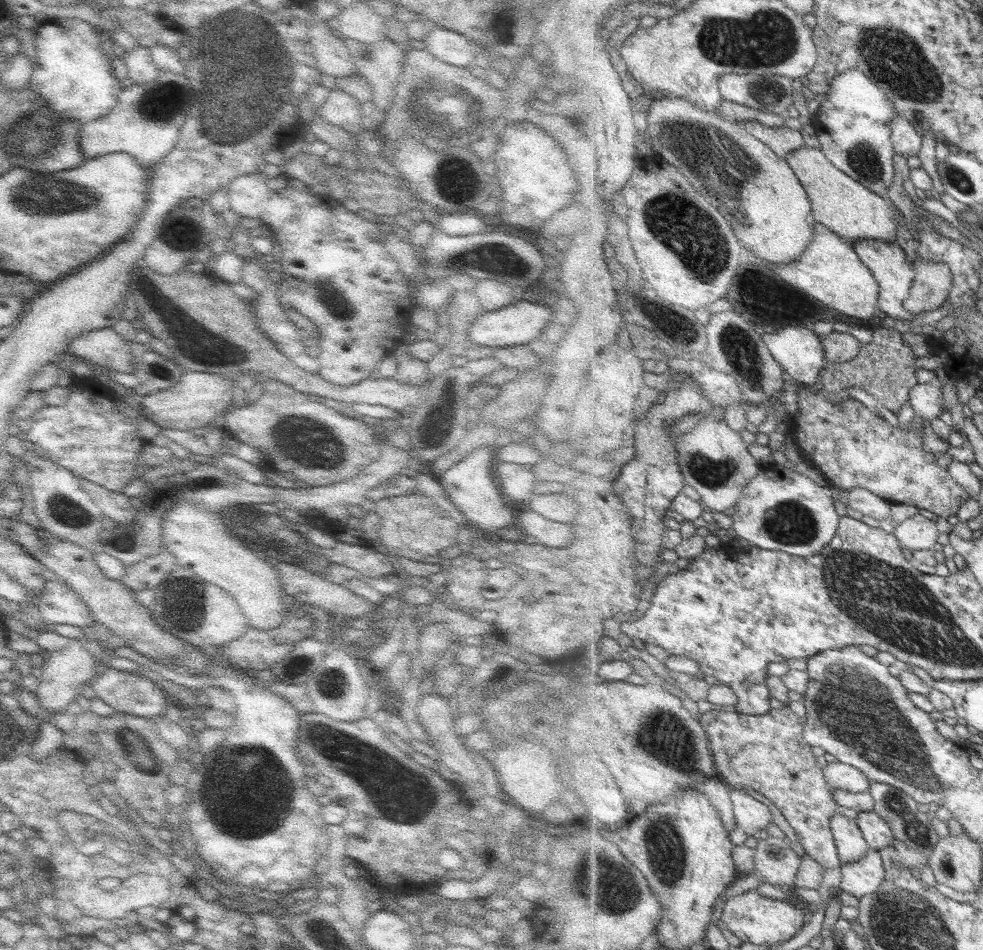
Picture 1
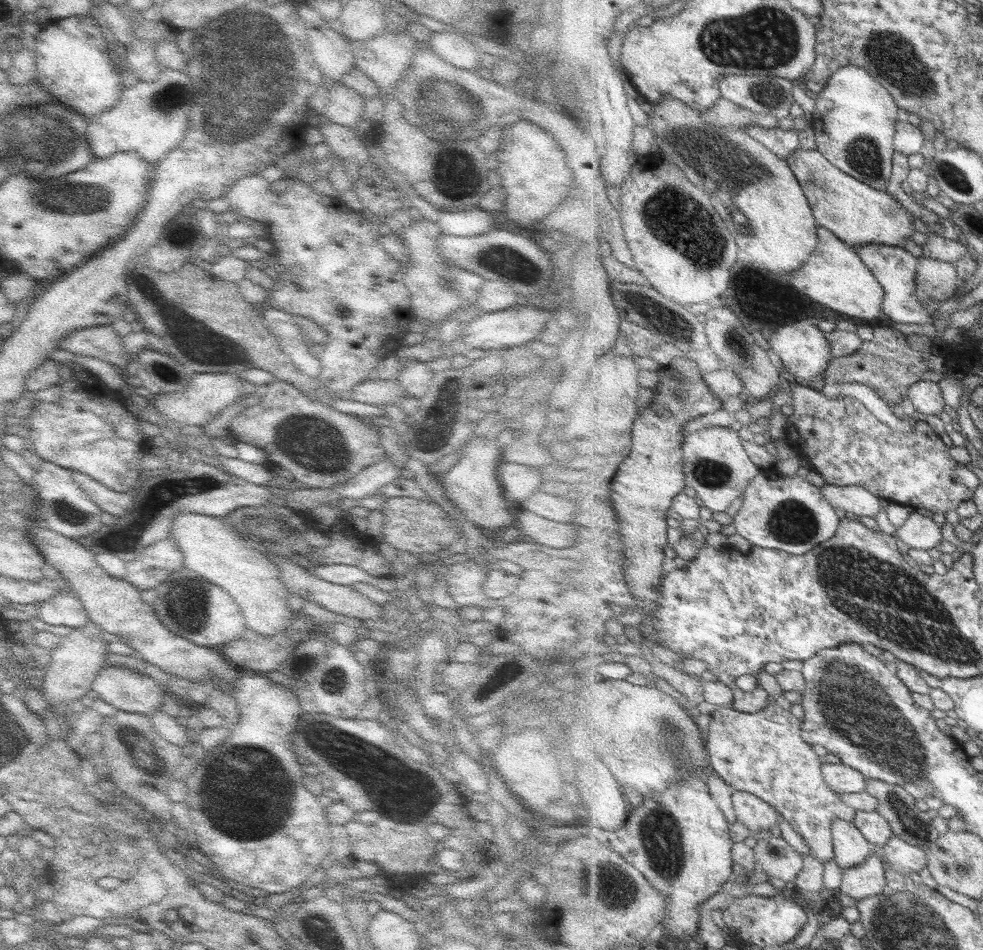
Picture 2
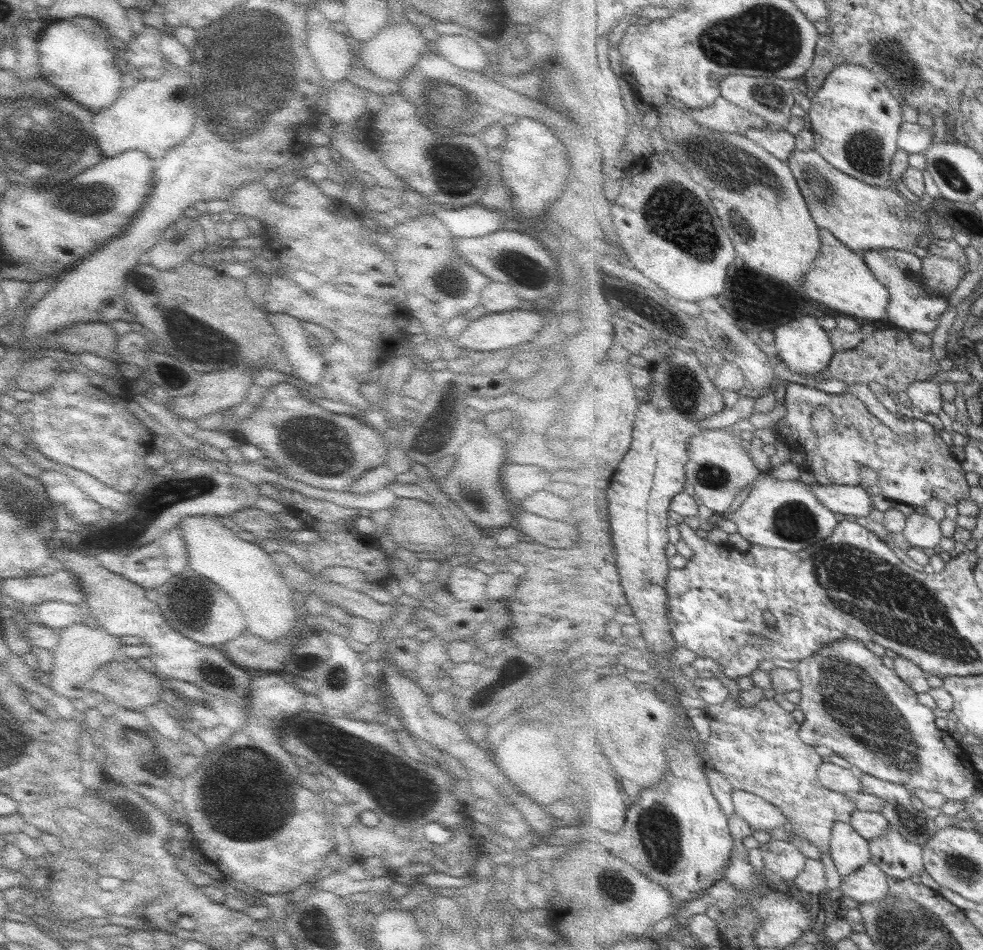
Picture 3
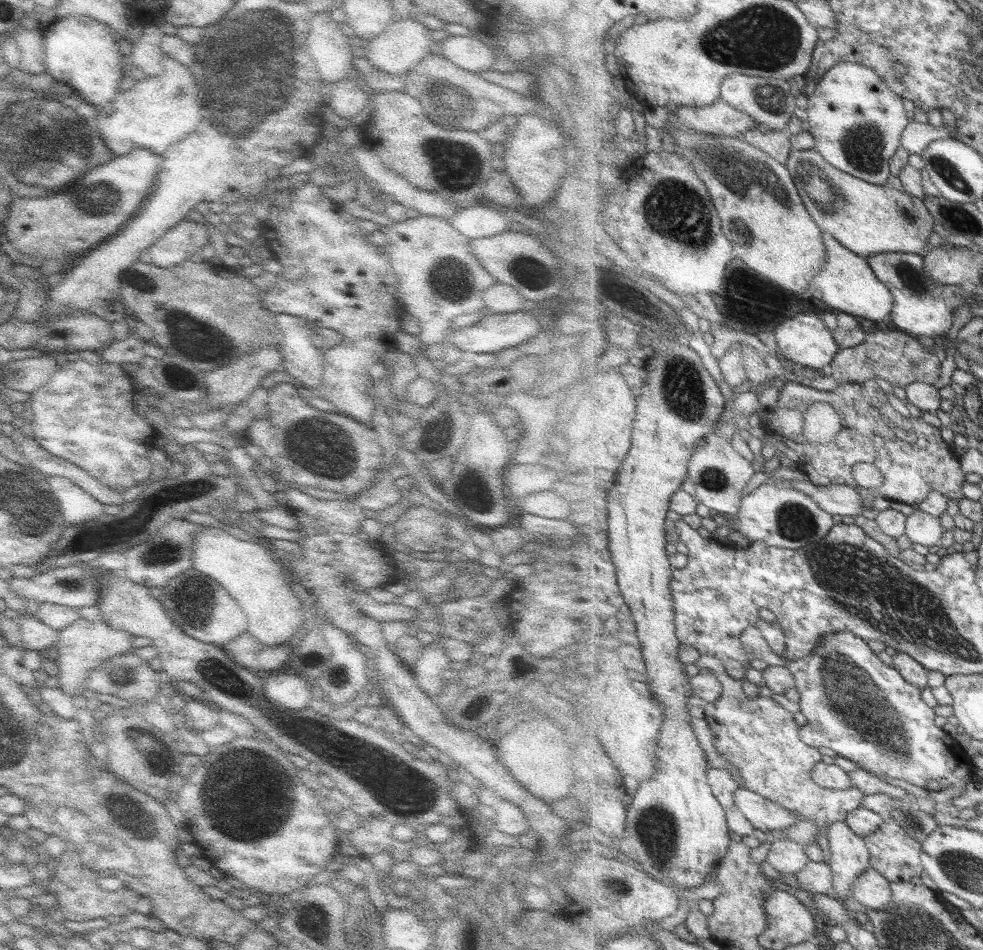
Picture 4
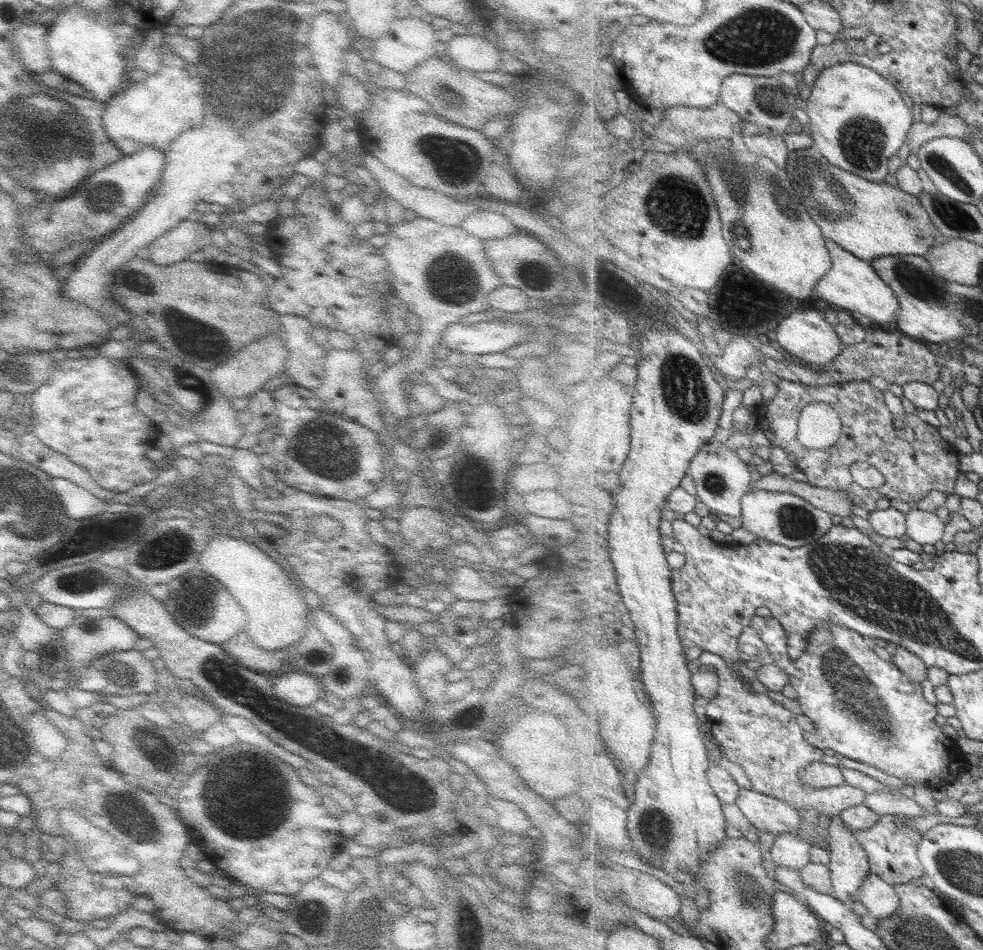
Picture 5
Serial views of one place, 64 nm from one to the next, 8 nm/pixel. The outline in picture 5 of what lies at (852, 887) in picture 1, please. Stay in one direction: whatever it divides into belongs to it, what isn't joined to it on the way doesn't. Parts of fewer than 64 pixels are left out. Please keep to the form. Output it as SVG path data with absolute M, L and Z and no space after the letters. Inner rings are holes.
M873 872L861 888L860 902L878 920L893 916L901 907L901 898L897 895L896 887Z

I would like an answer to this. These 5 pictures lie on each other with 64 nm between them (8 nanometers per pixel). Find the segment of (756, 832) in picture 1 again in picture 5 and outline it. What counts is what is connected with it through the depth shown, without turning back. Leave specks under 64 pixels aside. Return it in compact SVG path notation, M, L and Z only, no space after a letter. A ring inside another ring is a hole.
M751 789L741 790L736 805L757 830L775 836L783 833L798 834L803 820L801 812L792 803Z

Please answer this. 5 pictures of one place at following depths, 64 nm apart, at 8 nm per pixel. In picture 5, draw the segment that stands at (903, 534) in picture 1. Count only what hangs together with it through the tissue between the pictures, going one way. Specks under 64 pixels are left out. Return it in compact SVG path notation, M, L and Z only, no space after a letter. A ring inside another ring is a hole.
M920 508L911 509L906 516L908 538L918 544L937 544L945 532L945 521L937 512L927 512Z

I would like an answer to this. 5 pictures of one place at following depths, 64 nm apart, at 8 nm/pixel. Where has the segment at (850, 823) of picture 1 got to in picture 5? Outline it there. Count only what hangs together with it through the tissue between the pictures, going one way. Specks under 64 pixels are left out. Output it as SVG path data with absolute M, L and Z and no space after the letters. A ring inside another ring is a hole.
M841 817L831 818L828 827L829 868L832 874L832 895L849 907L861 900L861 888L871 874L869 855L857 840L854 832L842 821Z

